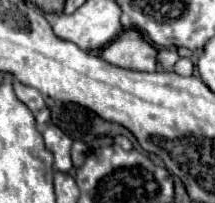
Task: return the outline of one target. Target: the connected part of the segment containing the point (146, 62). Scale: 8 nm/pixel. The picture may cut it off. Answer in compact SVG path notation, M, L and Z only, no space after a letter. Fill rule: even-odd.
M129 29L103 49L101 59L123 69L155 71L155 55L157 51L147 41L143 41L139 31Z

